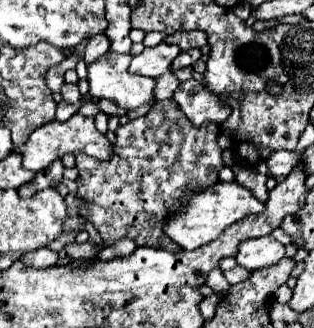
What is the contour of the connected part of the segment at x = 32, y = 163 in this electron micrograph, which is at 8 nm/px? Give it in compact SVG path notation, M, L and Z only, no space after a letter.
M74 114L66 122L52 120L32 132L22 148L22 166L26 166L26 170L38 172L38 170L44 170L46 166L50 166L50 162L54 162L54 158L62 158L68 152L84 152L84 154L94 156L98 160L106 160L106 158L110 158L110 142L104 134L100 134L96 130L94 118Z

